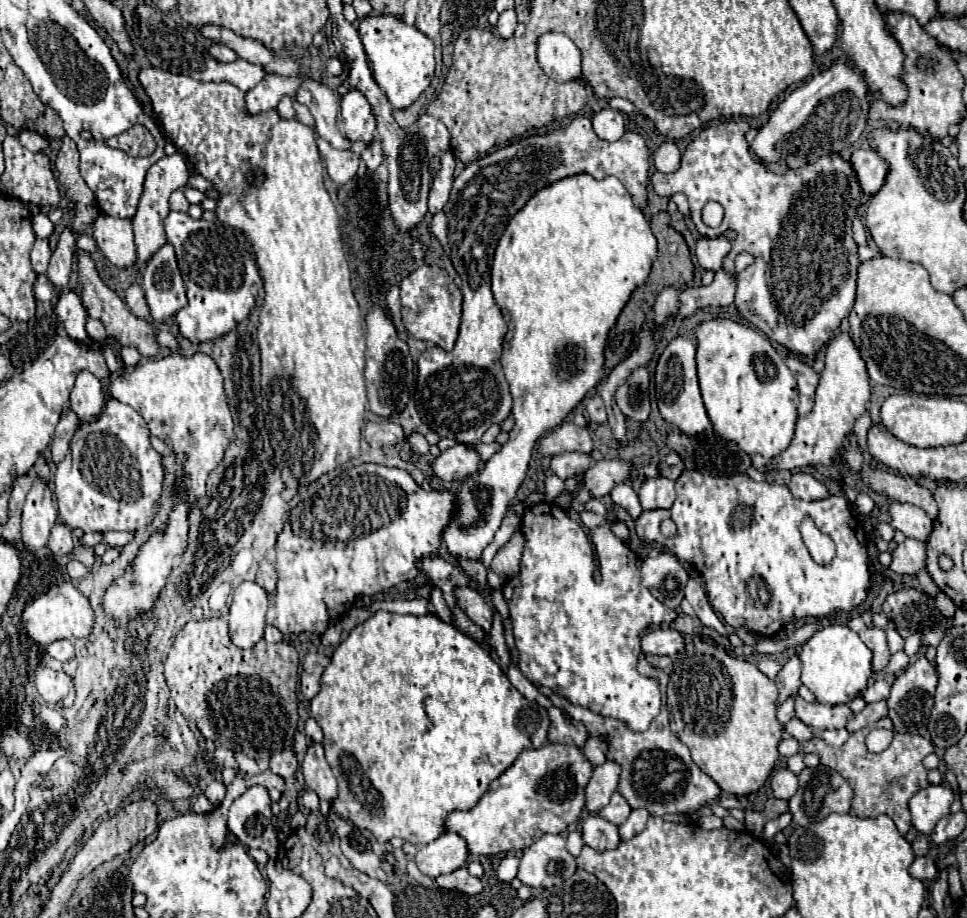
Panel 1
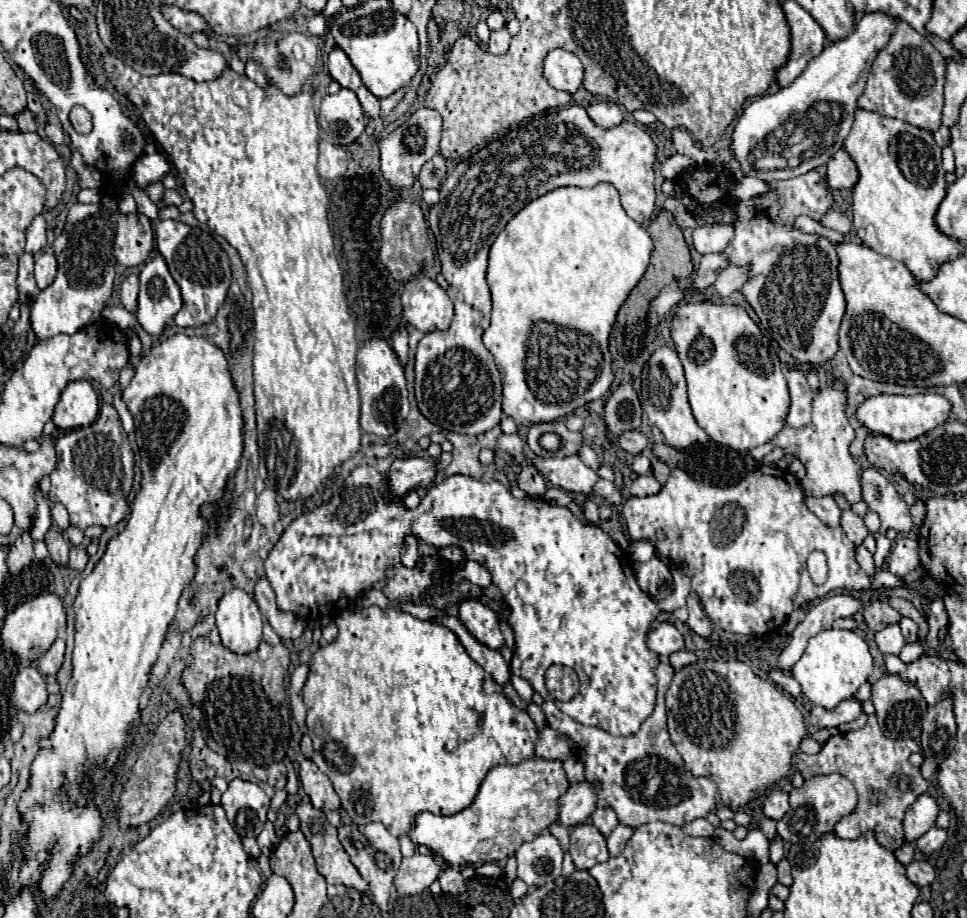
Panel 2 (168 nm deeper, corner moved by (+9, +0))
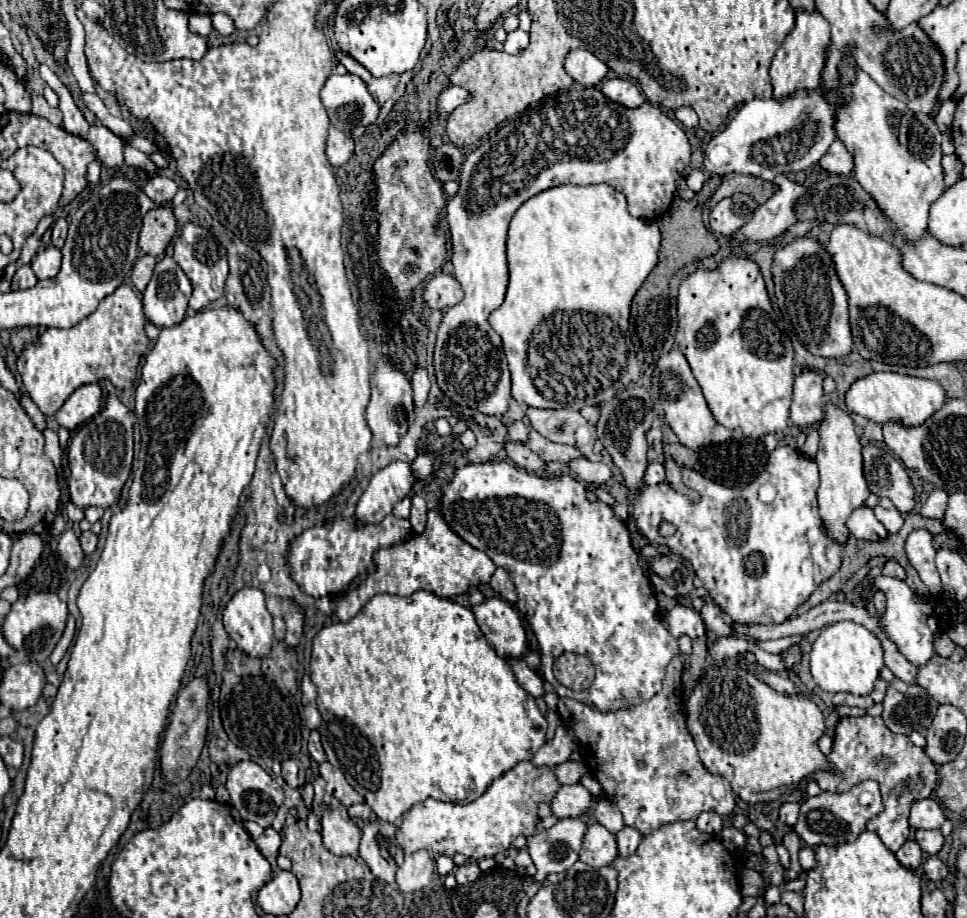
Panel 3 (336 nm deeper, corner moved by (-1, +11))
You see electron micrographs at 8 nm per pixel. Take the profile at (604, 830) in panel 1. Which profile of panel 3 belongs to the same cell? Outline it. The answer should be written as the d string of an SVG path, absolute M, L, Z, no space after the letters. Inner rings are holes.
M600 823L588 825L588 831L582 841L580 859L588 863L590 867L604 867L610 865L612 859L618 855L616 849L616 837Z

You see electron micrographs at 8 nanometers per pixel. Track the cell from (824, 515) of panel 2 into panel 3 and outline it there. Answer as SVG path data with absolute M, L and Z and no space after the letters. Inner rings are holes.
M860 505L858 509L854 509L854 513L850 513L850 517L846 519L846 527L850 529L852 537L866 541L882 541L888 535L884 525L874 517L872 509L866 505Z

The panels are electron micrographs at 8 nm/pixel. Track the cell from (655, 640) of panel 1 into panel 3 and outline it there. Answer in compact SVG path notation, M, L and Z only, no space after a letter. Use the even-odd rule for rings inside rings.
M676 605L668 613L668 631L674 639L678 639L682 635L688 635L690 639L696 639L696 637L704 635L704 621L702 621L700 613L694 611L692 607Z

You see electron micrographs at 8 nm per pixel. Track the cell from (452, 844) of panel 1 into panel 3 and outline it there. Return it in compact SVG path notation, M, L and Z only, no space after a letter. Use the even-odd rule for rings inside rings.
M420 849L416 853L406 855L404 865L396 873L396 883L400 891L412 893L412 891L428 887L434 873L436 873L436 859L430 857L426 849Z

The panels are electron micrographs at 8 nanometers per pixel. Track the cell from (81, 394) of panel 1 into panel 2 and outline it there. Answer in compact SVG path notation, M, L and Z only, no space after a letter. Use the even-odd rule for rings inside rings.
M78 380L70 382L56 404L52 422L60 430L74 430L88 426L98 416L98 398L90 382Z

